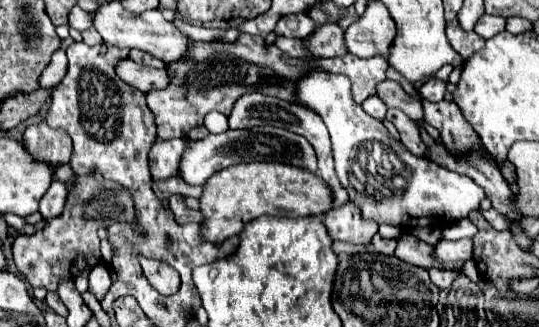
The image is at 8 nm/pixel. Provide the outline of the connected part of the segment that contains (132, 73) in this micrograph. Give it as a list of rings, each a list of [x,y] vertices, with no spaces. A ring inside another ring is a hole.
[[[121,60],[117,64],[117,72],[119,78],[123,78],[129,86],[139,88],[141,92],[151,92],[151,90],[163,90],[167,88],[171,76],[167,68],[151,68],[151,66],[143,66],[143,64],[135,64],[133,60]]]

